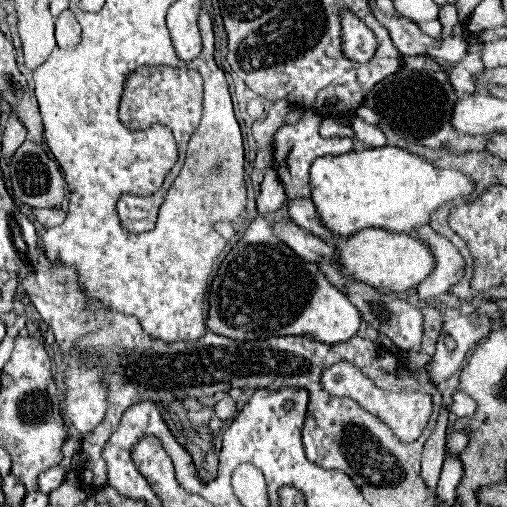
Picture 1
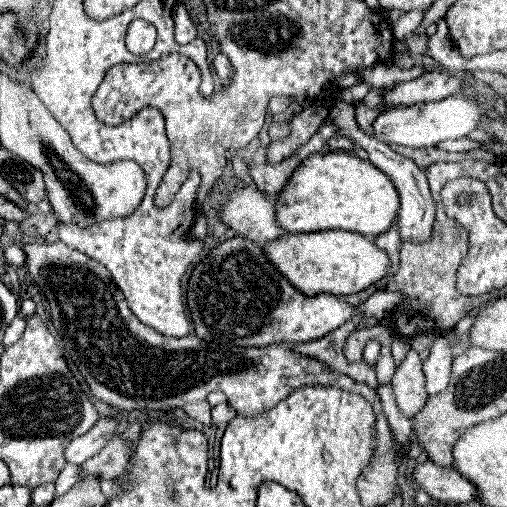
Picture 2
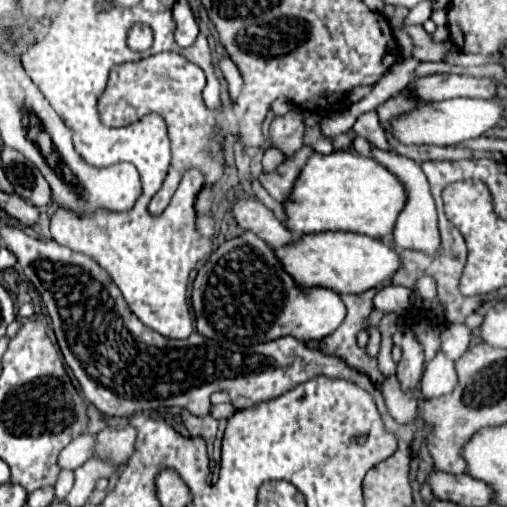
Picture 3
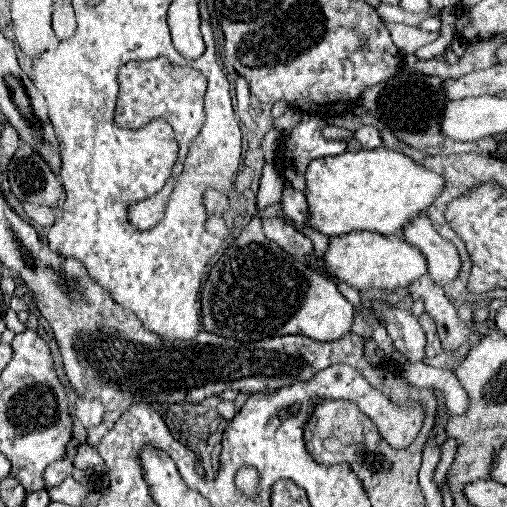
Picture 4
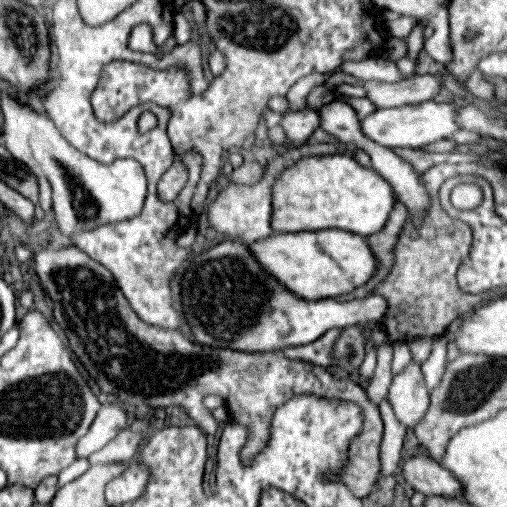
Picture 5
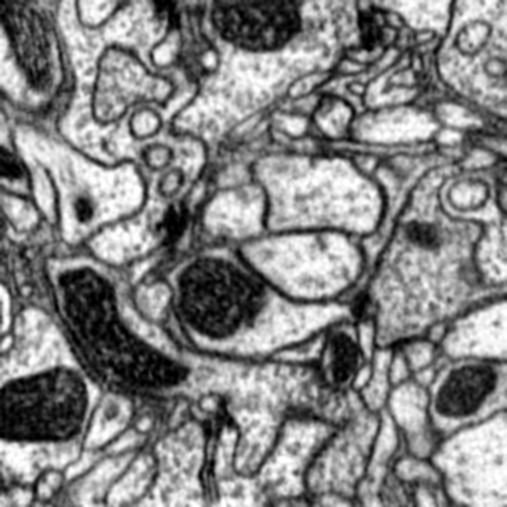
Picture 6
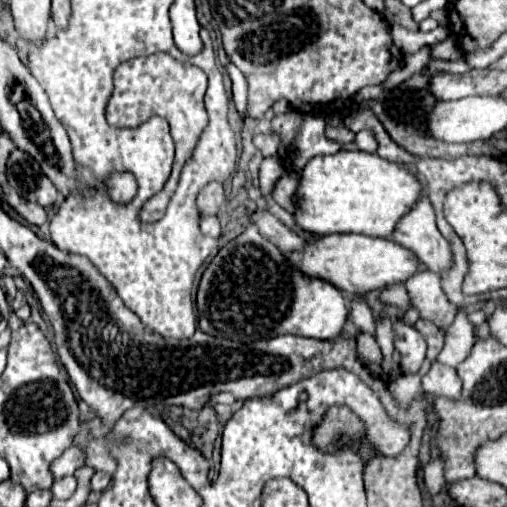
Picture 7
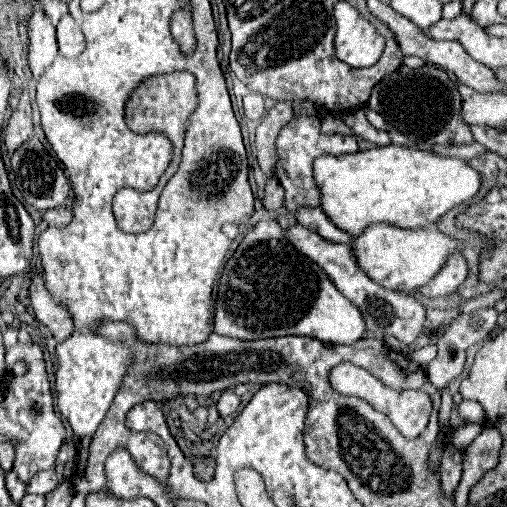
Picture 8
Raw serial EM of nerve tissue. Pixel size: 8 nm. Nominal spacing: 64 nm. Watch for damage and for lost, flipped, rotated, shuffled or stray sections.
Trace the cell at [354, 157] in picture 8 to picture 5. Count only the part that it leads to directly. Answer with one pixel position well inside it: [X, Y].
[323, 192]

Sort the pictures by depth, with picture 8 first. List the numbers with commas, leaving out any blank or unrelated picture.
8, 1, 4, 7, 3, 2, 5, 6

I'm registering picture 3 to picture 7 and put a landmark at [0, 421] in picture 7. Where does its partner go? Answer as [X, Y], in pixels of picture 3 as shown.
[0, 421]

